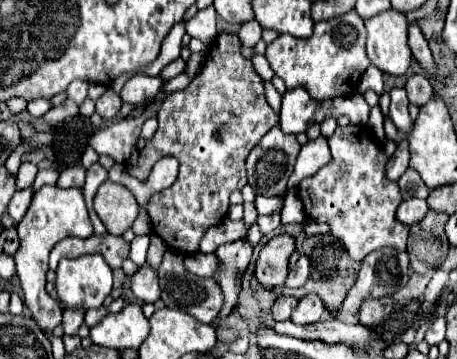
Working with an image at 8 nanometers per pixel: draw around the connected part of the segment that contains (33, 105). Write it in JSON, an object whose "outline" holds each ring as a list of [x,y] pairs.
{"outline":[[[42,98],[42,100],[34,100],[34,102],[28,102],[28,112],[32,114],[32,116],[44,116],[48,110],[52,108],[52,102],[50,100],[46,100],[46,98]]]}

